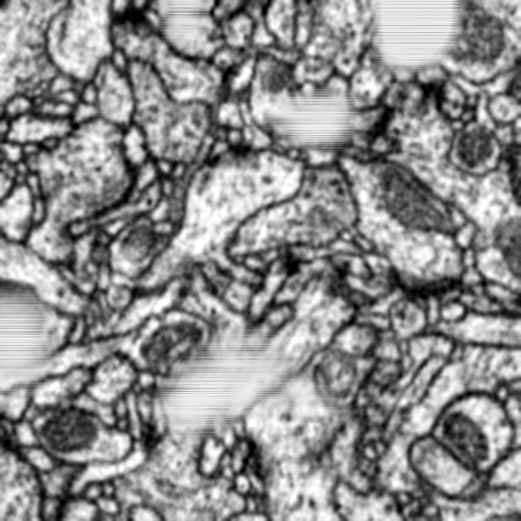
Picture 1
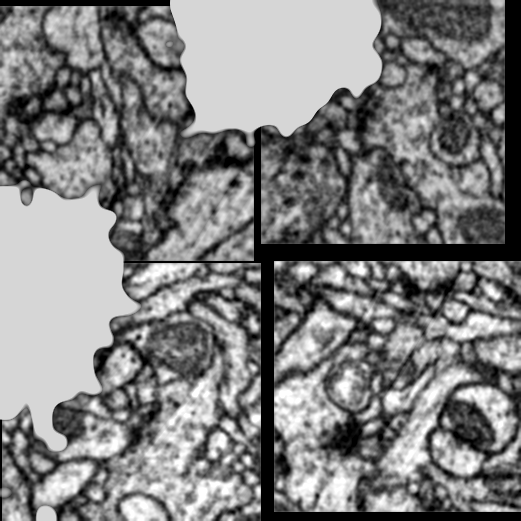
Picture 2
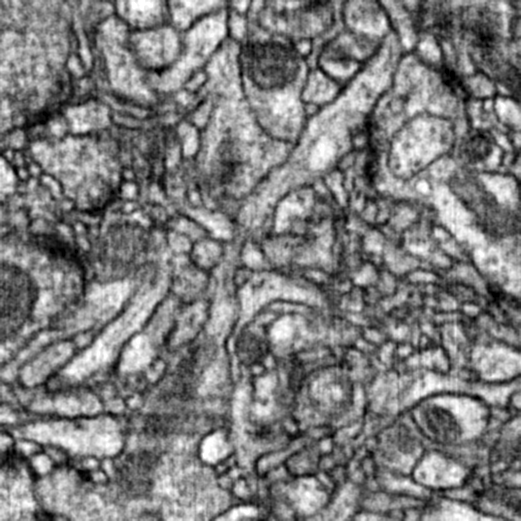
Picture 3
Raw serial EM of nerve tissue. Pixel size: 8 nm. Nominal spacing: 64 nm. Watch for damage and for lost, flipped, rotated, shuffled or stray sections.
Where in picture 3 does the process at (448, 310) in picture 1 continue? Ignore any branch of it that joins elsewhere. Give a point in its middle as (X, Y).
(454, 337)

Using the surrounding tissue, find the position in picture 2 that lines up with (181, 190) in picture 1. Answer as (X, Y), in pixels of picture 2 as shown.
(158, 205)

